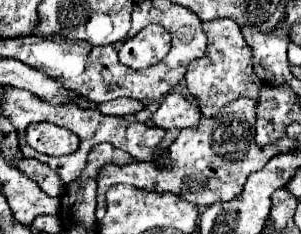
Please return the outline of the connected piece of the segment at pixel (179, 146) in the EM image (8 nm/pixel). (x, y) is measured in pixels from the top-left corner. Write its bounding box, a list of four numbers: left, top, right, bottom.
[97,98,267,212]

